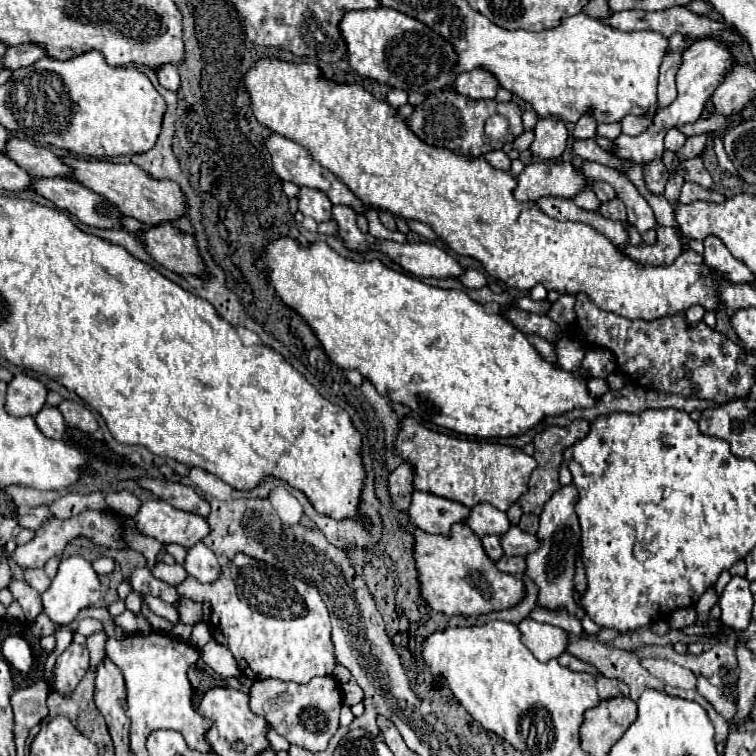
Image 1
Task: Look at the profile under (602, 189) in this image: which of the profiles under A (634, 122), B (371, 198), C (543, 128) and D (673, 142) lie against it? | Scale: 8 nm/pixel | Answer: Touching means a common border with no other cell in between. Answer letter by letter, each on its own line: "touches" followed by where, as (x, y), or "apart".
A: apart
B: touches (516, 198)
C: touches (550, 160)
D: apart

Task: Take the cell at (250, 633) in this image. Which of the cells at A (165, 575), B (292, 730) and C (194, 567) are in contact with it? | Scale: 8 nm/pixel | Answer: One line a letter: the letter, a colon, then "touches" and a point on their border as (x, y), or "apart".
A: touches (182, 581)
B: touches (292, 681)
C: touches (207, 582)

